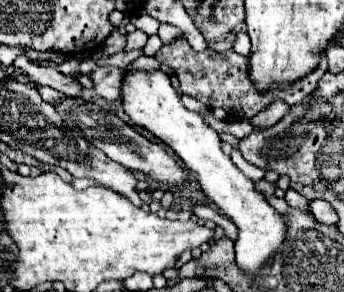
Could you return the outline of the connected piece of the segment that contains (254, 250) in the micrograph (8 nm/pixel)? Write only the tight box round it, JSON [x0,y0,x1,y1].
[122,67,286,275]

